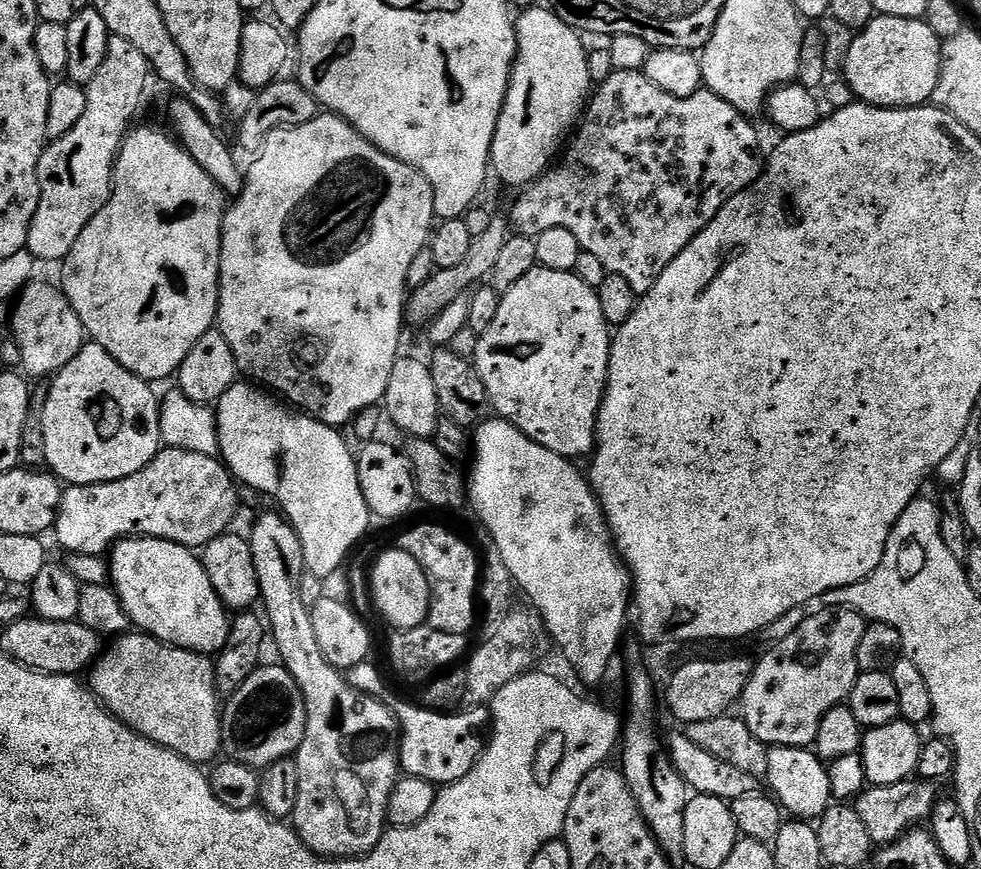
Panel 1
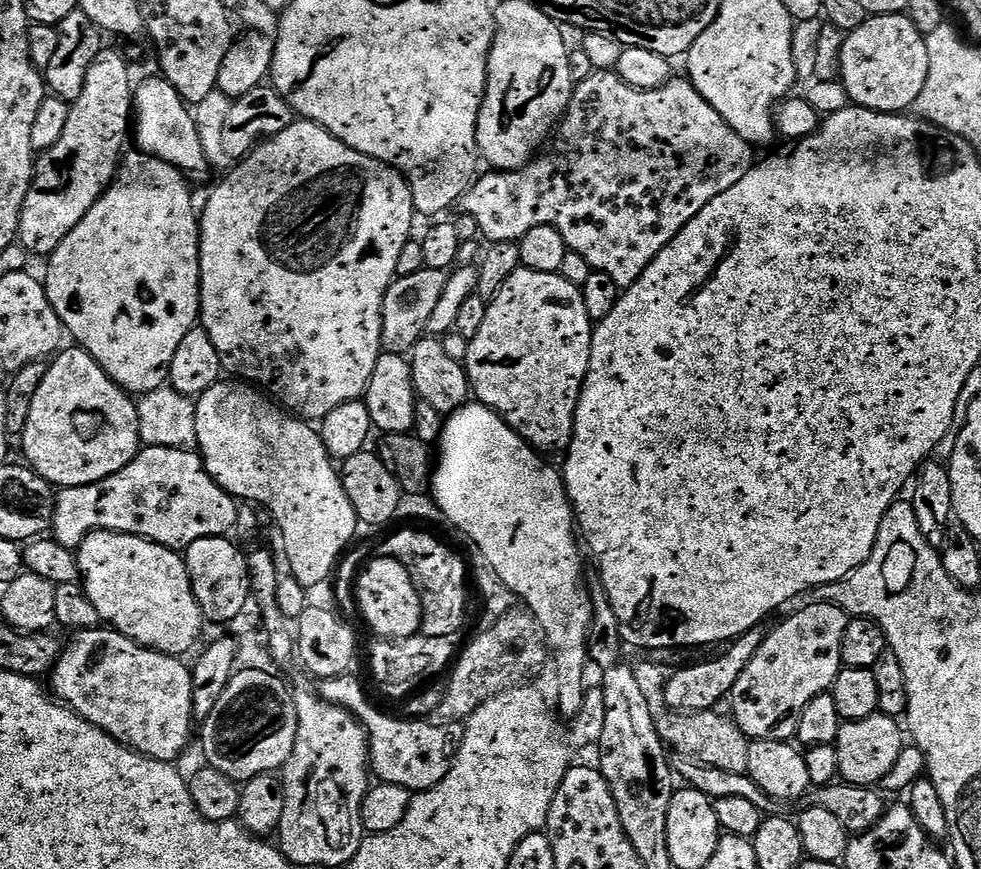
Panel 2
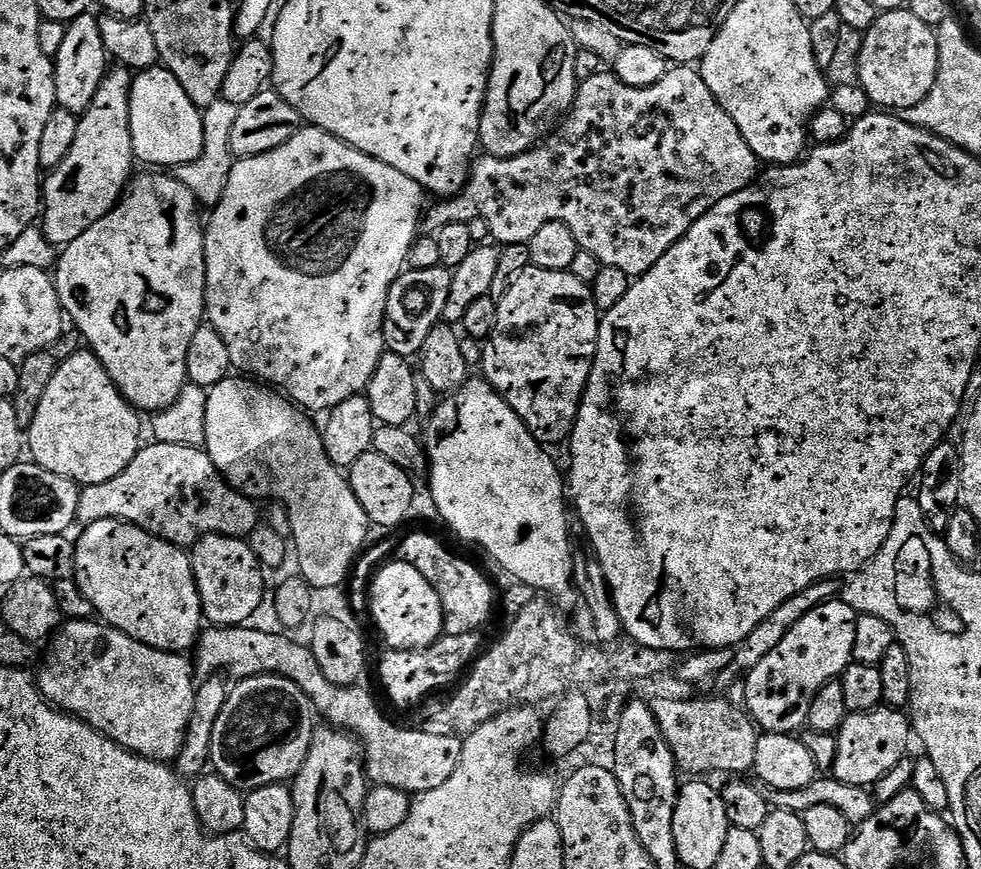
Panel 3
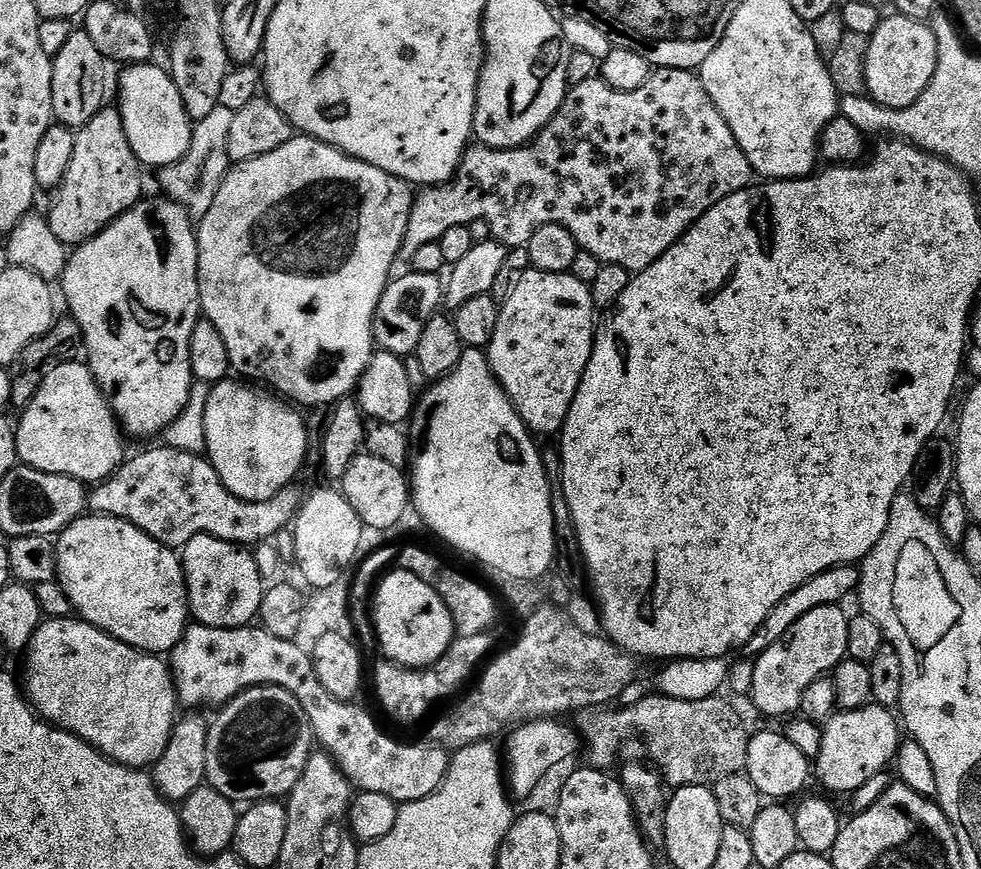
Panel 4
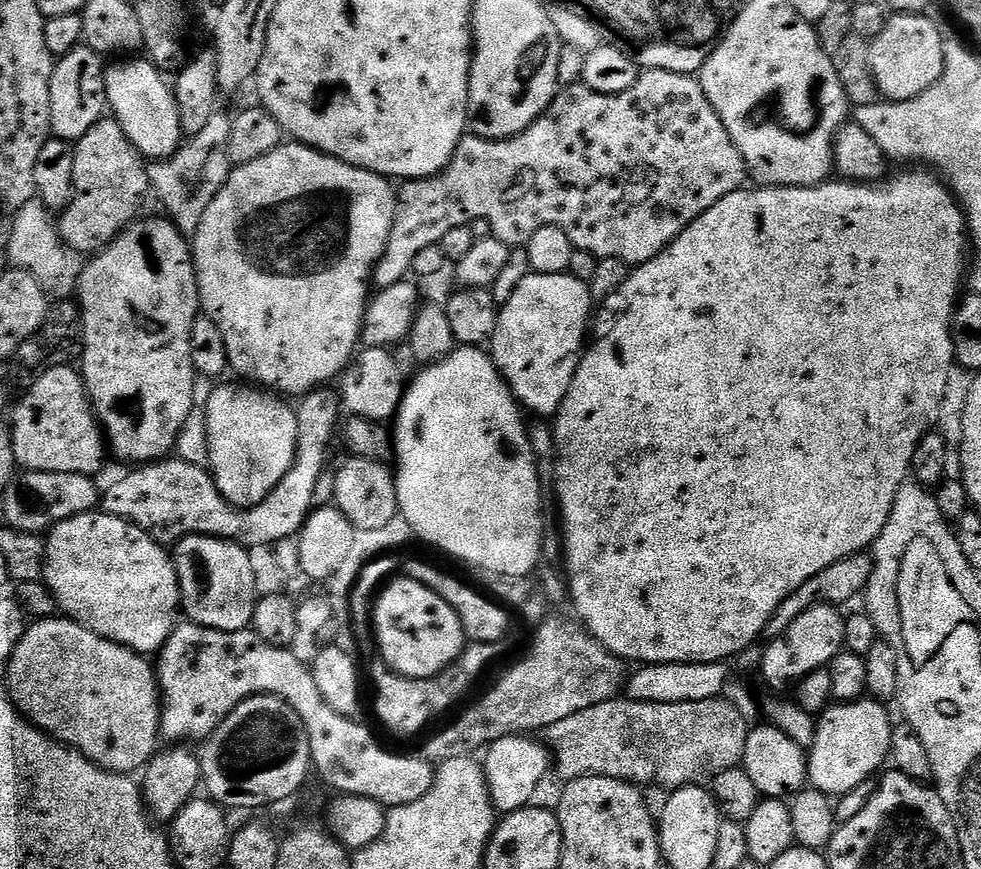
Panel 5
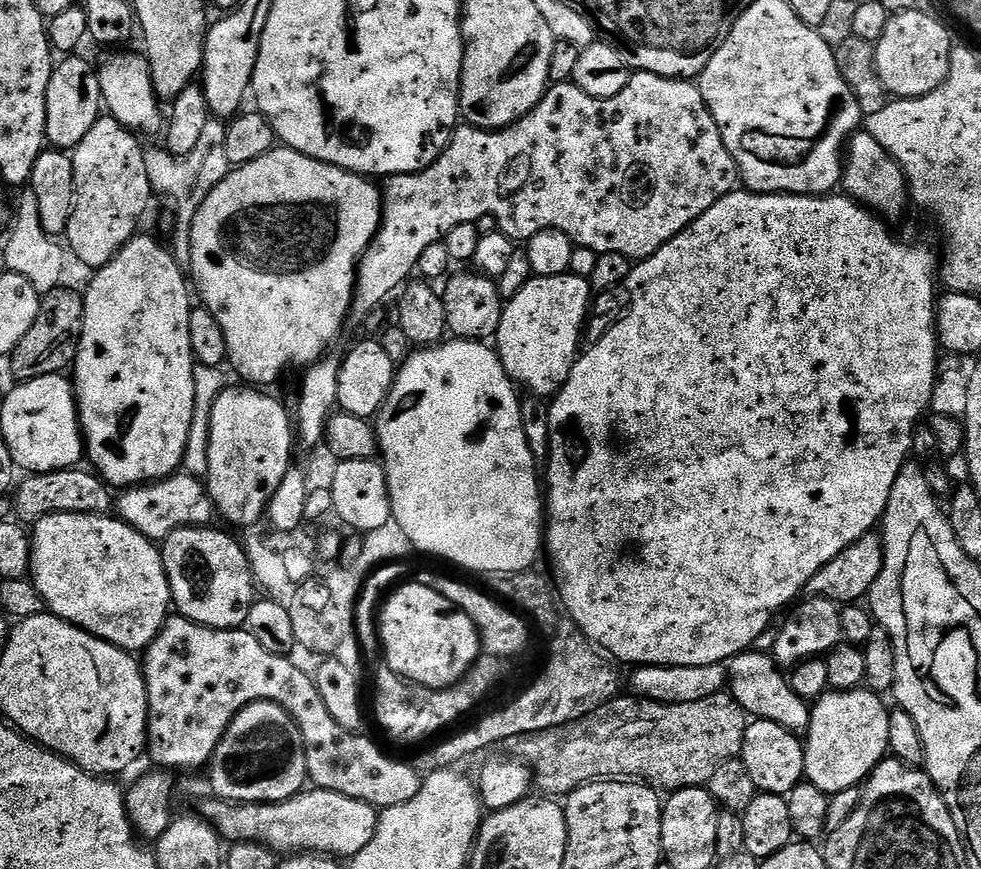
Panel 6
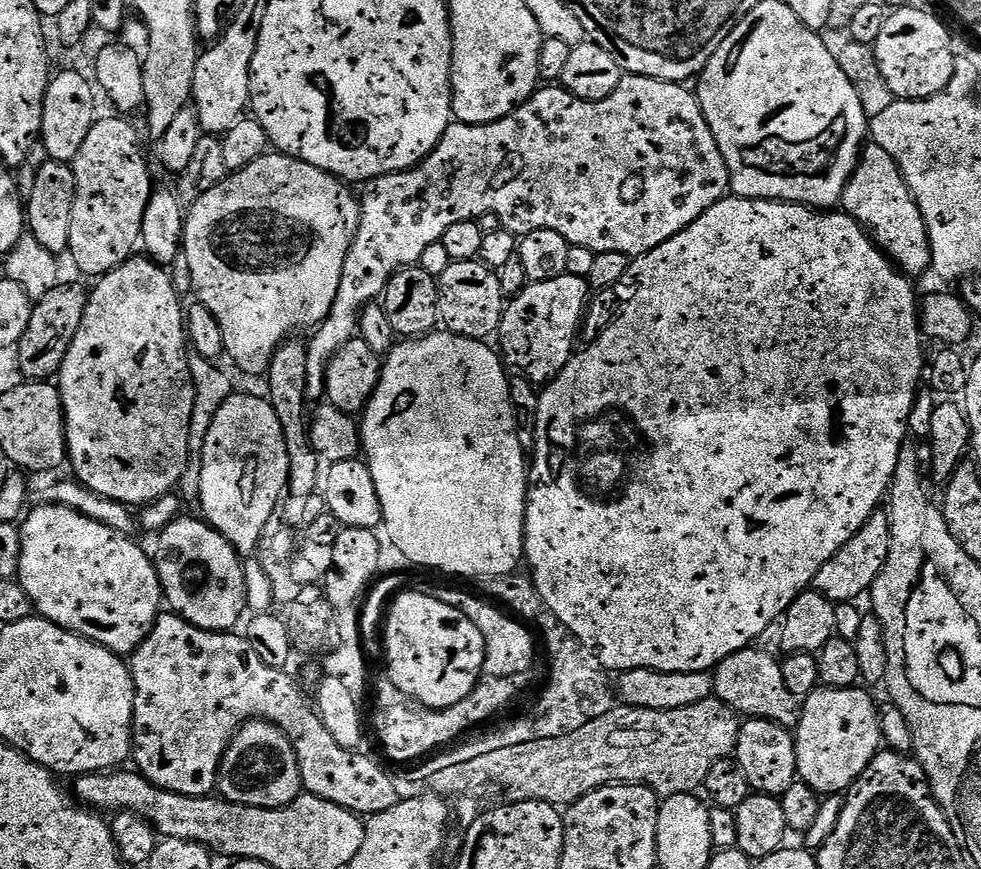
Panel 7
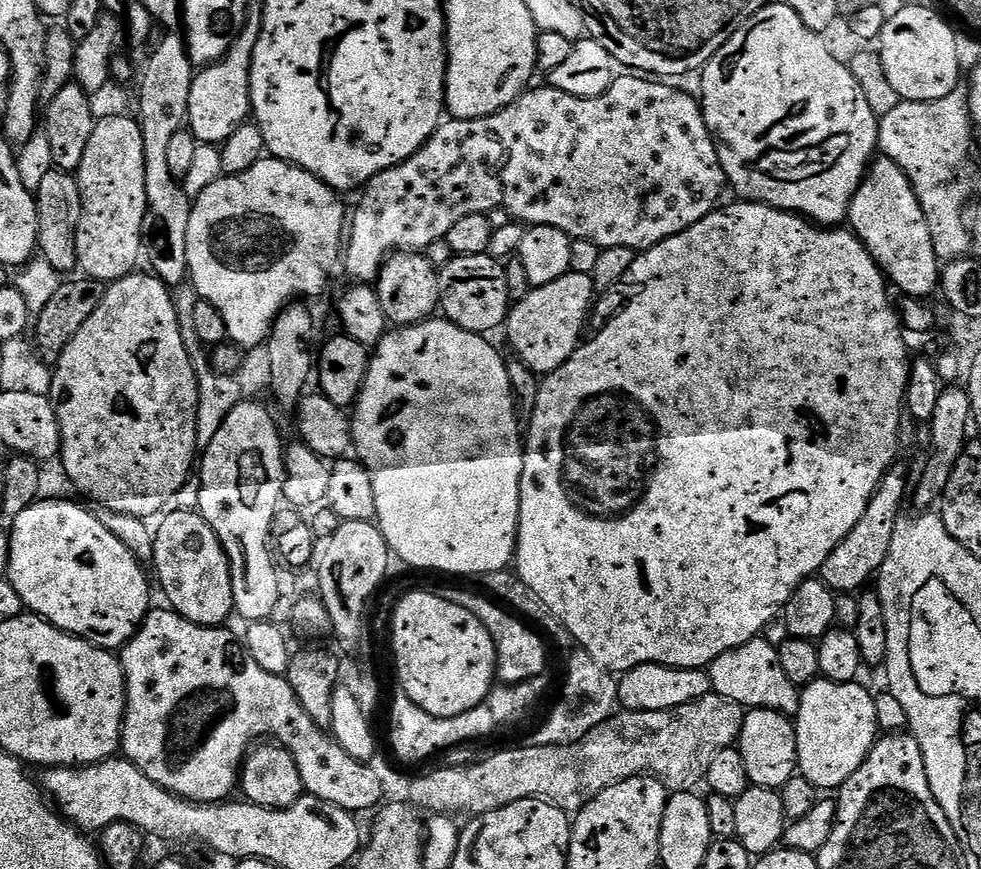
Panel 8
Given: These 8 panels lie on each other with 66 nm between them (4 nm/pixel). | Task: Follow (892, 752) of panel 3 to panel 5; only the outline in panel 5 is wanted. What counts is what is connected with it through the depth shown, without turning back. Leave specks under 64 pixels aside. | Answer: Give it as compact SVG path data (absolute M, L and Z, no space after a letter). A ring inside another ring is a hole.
M861 698L851 702L836 702L819 713L816 720L816 737L814 746L807 753L808 780L811 787L819 792L825 792L829 798L839 798L854 790L859 783L875 777L885 767L891 750L893 721L888 721L888 712L880 704L875 704L869 698Z

